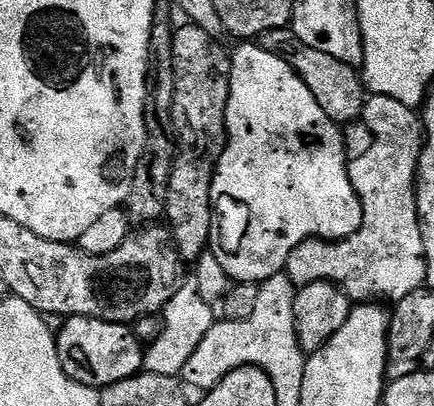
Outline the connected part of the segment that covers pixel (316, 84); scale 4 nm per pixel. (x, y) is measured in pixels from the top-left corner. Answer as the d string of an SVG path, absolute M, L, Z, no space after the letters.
M291 28L263 32L259 44L267 52L282 58L303 79L307 88L311 88L311 96L319 100L319 108L327 112L332 122L346 124L345 122L353 122L356 118L358 121L364 115L367 91L358 67L343 64L335 60L335 56L327 56L327 52L319 52L319 48L303 44L303 40L299 40L299 36L295 36Z

